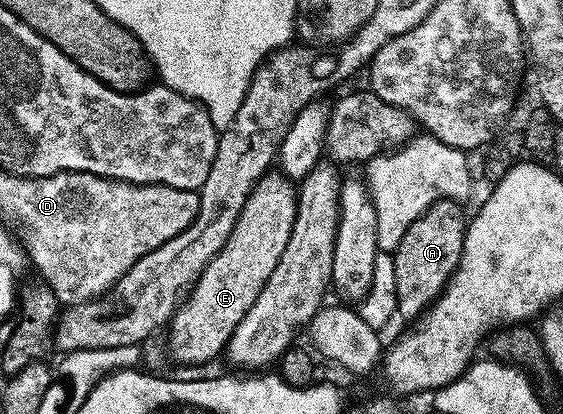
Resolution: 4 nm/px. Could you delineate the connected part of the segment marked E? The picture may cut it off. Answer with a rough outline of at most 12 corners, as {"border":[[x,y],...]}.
{"border":[[263,176],[170,321],[170,356],[214,364],[276,272],[299,189]]}

